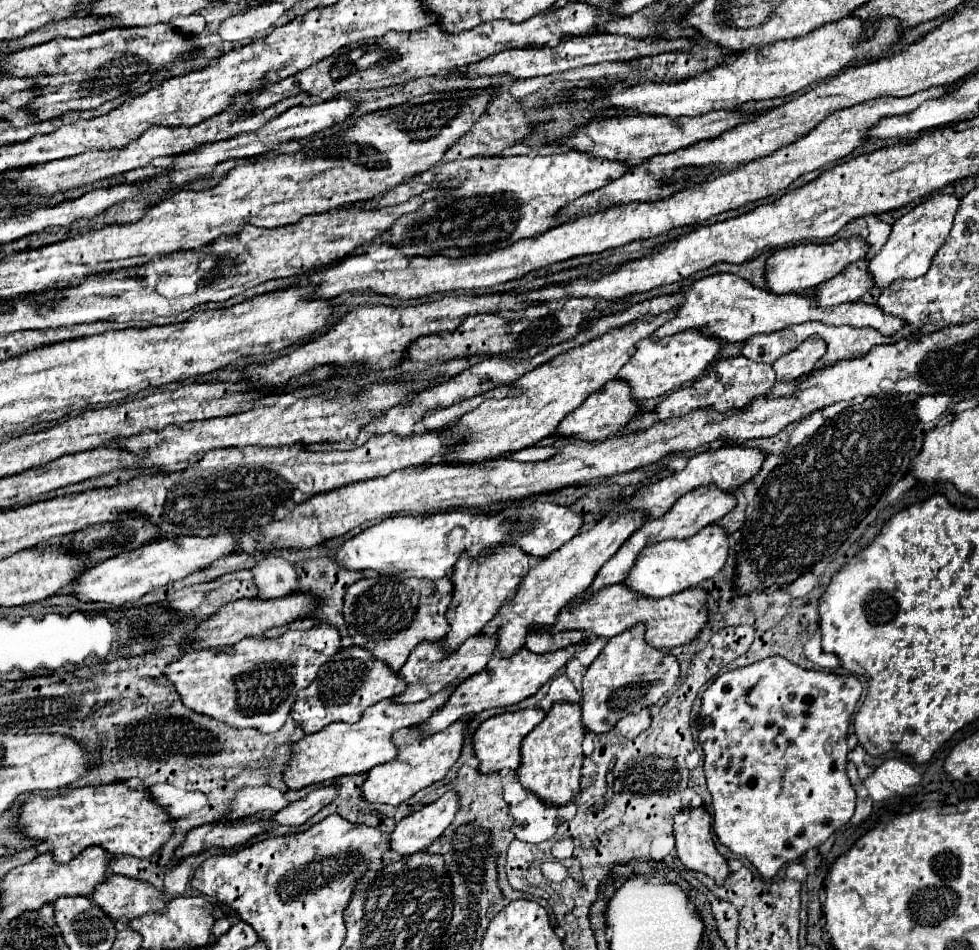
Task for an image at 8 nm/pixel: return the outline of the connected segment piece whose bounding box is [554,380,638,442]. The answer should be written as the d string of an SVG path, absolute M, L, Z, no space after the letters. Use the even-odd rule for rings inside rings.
M622 380L606 382L598 392L588 396L574 412L570 412L556 428L554 436L562 438L578 438L578 440L604 440L612 434L618 434L626 428L628 422L632 422L638 416L638 402L630 396L630 386L626 386Z

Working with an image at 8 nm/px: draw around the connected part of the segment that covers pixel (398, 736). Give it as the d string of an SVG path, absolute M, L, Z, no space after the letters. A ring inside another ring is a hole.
M460 720L452 726L448 726L442 732L436 732L428 738L422 738L416 730L398 730L392 736L392 742L396 742L396 748L400 748L398 758L394 758L392 762L374 766L362 788L360 788L360 796L366 802L378 802L378 804L392 804L392 806L400 806L404 800L408 800L410 796L414 796L418 790L442 780L448 770L452 768L452 764L458 760L460 750L462 750L462 742L464 742L464 726L466 722Z

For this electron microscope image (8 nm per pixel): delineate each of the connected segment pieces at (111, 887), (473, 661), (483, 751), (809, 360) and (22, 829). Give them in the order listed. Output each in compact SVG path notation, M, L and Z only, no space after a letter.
M110 876L104 884L96 886L92 892L92 902L114 922L124 918L132 920L148 912L160 912L166 902L164 894L142 880L132 880L126 876Z
M476 634L470 636L454 654L446 658L440 642L422 642L420 646L416 646L416 650L412 650L408 662L400 668L398 674L406 680L406 690L394 696L392 702L422 702L448 686L458 686L462 680L484 670L488 660L494 656L494 648L496 648L496 638Z
M526 708L526 710L518 710L518 712L504 712L504 714L484 720L472 734L472 748L474 748L476 758L480 760L478 772L492 774L492 772L520 768L520 744L522 744L524 736L528 732L532 732L538 722L542 722L544 716L546 716L546 712L540 708Z
M808 338L804 340L798 350L788 352L786 356L774 362L776 376L780 380L798 380L812 372L812 366L826 354L826 342L822 338Z
M112 782L102 786L74 788L56 796L30 796L28 800L22 802L14 830L24 834L26 838L46 842L50 848L50 854L54 856L54 862L58 864L70 862L72 858L76 858L82 850L90 846L100 846L112 856L128 854L136 858L150 858L172 836L172 818L162 806L150 800L146 790L130 790L122 782Z

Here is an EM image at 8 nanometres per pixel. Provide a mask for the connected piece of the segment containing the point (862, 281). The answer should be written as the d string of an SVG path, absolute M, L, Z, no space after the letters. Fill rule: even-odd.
M860 260L860 262L852 262L850 266L846 266L846 270L842 270L836 278L822 282L816 288L816 304L818 306L838 306L838 304L846 304L846 302L856 302L866 290L870 290L872 278L868 278L868 260Z

